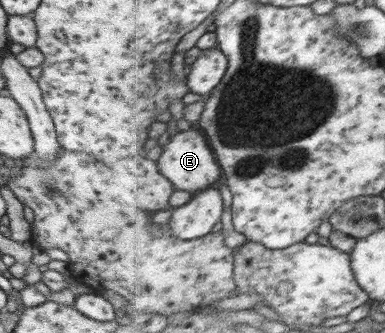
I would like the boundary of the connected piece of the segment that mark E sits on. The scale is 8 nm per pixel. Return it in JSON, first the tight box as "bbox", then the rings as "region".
{"bbox":[155,129,221,192],"region":[[[193,129],[176,133],[172,138],[159,138],[155,143],[155,155],[161,155],[159,169],[163,169],[163,176],[172,182],[177,190],[202,192],[207,188],[215,188],[219,185],[221,177],[220,163],[215,159],[209,147],[207,139]]]}

